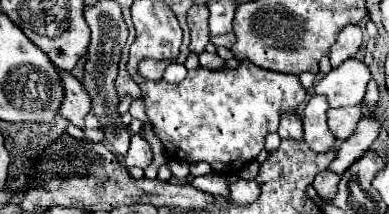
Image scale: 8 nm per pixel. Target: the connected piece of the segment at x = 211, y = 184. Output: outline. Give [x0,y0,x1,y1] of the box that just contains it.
[191,171,229,197]

